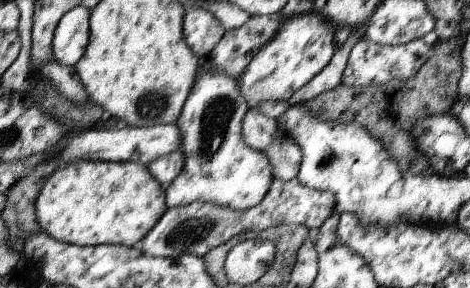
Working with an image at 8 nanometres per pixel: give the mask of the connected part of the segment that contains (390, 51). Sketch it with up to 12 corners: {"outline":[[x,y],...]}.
{"outline":[[432,38],[383,46],[350,45],[341,84],[414,77],[430,59]]}

